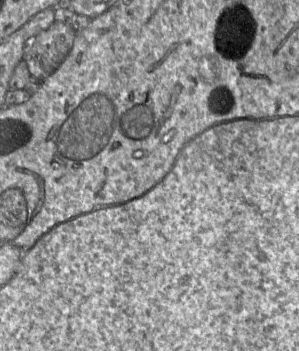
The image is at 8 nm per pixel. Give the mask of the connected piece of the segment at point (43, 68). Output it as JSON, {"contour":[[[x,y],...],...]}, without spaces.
{"contour":[[[55,21],[48,29],[30,38],[23,54],[23,60],[27,63],[30,74],[41,81],[51,75],[69,54],[75,36],[76,30],[73,27]]]}

